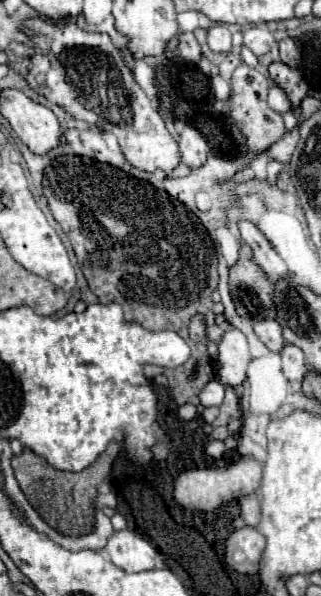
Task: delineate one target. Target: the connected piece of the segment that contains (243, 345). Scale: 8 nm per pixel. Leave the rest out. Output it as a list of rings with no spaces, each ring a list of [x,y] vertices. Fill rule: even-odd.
[[[227,326],[225,334],[221,336],[219,356],[217,356],[219,382],[231,388],[243,384],[249,360],[251,360],[251,354],[249,354],[245,334],[233,326]]]

